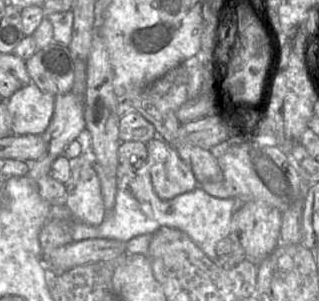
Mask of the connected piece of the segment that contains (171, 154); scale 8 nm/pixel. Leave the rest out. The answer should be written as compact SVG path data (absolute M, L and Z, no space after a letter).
M156 136L147 147L152 185L160 199L168 201L198 187L191 168L172 144Z

